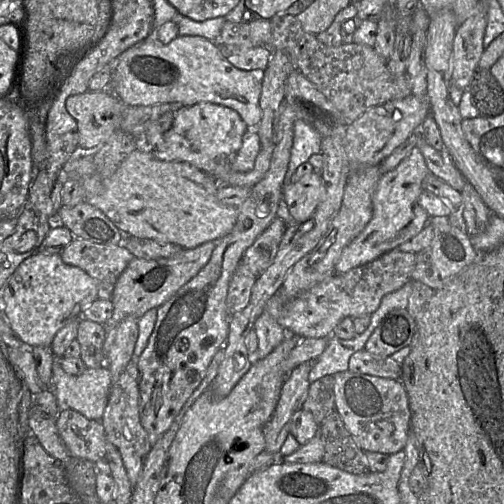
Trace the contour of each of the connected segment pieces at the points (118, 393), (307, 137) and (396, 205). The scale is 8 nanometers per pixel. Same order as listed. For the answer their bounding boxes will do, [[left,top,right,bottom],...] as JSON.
[[101,360,152,489],[284,119,322,185],[335,146,430,274]]

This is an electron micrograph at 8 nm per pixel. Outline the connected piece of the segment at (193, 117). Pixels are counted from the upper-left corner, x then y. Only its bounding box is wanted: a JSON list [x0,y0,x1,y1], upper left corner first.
[151,103,248,175]

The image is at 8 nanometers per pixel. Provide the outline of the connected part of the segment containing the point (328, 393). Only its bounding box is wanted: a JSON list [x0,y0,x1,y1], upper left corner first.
[302,375,335,425]

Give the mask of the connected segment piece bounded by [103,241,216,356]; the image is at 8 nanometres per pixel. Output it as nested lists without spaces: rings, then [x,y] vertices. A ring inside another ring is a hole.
[[[208,241],[192,249],[182,248],[171,257],[159,259],[140,259],[134,257],[118,277],[111,302],[112,316],[103,324],[106,339],[103,350],[107,356],[112,345],[116,328],[126,317],[142,317],[148,310],[158,308],[170,299],[183,285],[190,281],[207,264],[215,248],[216,241]]]

